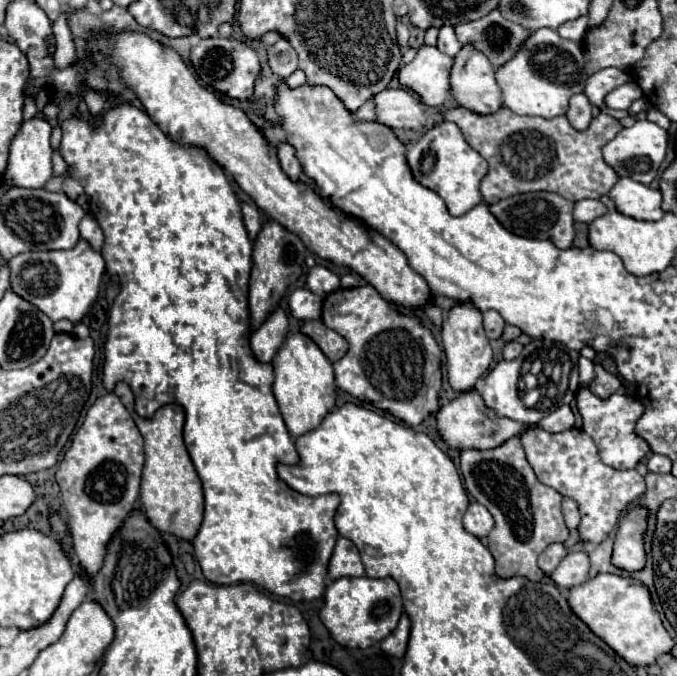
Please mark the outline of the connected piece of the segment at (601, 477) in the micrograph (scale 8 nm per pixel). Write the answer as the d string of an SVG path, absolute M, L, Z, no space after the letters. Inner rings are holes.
M529 425L521 433L521 441L537 479L577 503L581 513L579 533L583 541L601 543L617 525L619 513L645 495L645 481L639 471L617 471L607 467L599 457L595 441L581 429L573 427L561 433L549 433L539 425Z

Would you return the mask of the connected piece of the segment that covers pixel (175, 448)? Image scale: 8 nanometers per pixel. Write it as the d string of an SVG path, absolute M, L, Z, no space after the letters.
M177 403L161 407L151 421L135 415L139 433L145 439L145 467L141 479L141 507L147 521L163 533L193 541L203 521L203 489L193 461L183 445L185 413Z

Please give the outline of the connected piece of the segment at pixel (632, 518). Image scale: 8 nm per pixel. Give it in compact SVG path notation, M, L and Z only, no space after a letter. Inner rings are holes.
M637 507L629 511L621 523L615 537L613 549L613 565L625 571L643 569L645 551L643 551L643 533L647 527L647 511Z

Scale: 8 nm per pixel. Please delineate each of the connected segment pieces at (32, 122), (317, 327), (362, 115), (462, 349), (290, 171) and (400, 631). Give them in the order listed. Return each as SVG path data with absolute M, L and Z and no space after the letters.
M33 117L21 125L19 133L13 137L7 169L3 173L3 181L7 185L29 187L29 189L45 187L45 183L49 181L49 177L53 173L51 171L51 151L53 149L49 145L49 135L51 135L51 125L43 117Z
M305 321L301 325L301 333L311 337L329 361L339 361L347 353L347 341L337 331L325 327L323 321Z
M367 101L361 109L357 109L353 113L353 119L355 121L373 121L375 119L375 105L373 105L373 101Z
M461 301L453 305L447 313L447 319L443 321L441 337L443 337L443 351L447 357L447 375L451 387L459 393L465 389L473 389L475 381L489 371L489 365L493 361L493 351L483 329L483 313L471 301Z
M279 143L277 145L277 157L279 157L279 163L283 167L283 171L293 179L297 181L301 177L301 163L295 155L295 147L289 145L289 143Z
M403 615L397 629L393 633L389 633L389 637L385 637L381 641L381 649L397 659L403 659L405 649L407 649L407 639L409 639L409 617Z

